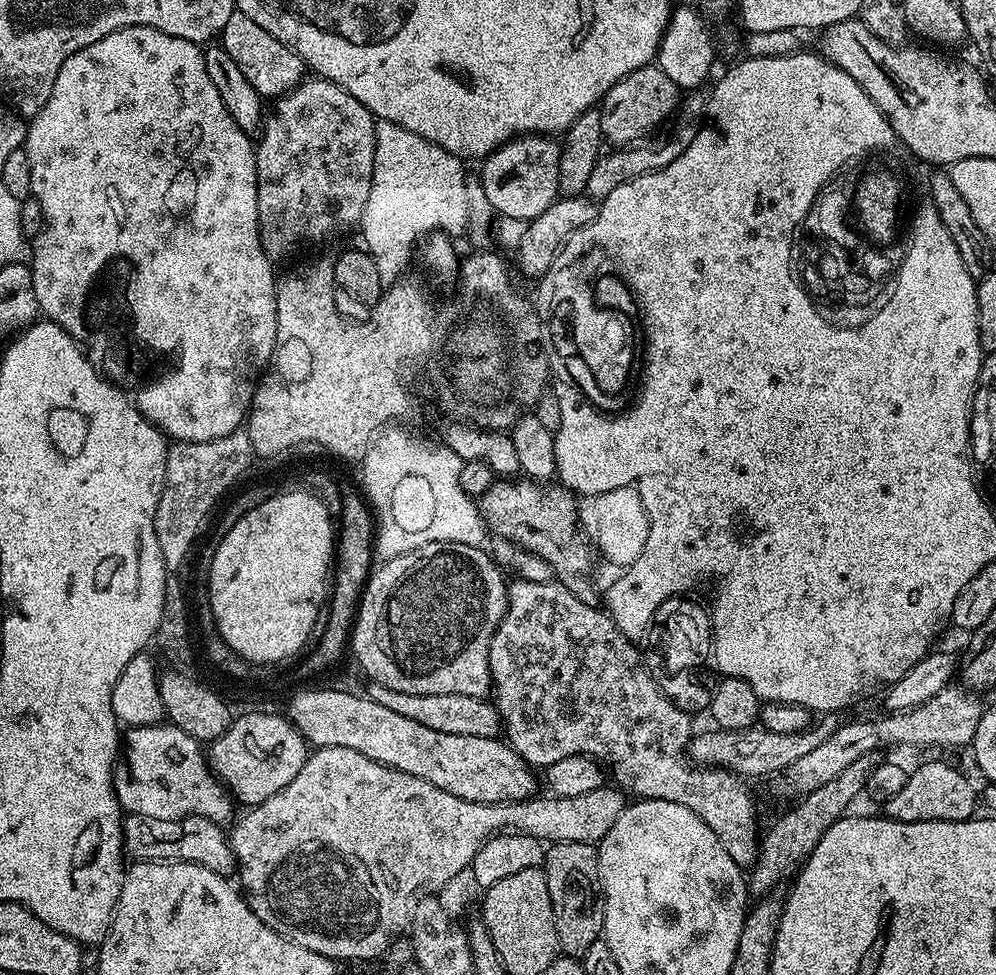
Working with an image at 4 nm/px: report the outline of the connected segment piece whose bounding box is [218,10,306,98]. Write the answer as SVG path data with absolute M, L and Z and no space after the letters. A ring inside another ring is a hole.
M232 11L226 26L220 31L218 44L226 50L226 54L230 54L230 58L234 58L234 63L238 70L242 70L246 82L250 82L250 86L254 86L254 90L258 90L262 98L284 96L305 79L304 59L292 48L278 42L278 38L274 38L270 30L262 30L262 26L258 26L258 22L254 22L254 18L244 12Z

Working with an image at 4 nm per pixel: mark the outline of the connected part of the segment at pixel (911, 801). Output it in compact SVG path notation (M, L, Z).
M928 760L920 769L909 771L906 786L894 798L883 801L883 815L898 822L923 820L971 820L977 815L978 788L964 772L951 768L944 760Z

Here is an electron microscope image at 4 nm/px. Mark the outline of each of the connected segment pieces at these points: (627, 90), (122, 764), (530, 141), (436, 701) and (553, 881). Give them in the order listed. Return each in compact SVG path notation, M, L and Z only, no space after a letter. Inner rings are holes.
M655 63L626 74L626 78L610 86L610 90L598 105L605 141L613 146L628 146L651 137L655 128L660 128L668 119L668 123L673 119L681 100L681 89L674 82L670 82L670 78L666 78L666 74L662 74L662 70Z
M171 722L128 728L123 733L114 783L121 809L134 816L159 820L201 816L221 826L234 820L234 797L212 771L201 741Z
M548 134L518 136L483 157L484 169L478 173L478 179L482 190L486 190L486 198L490 198L493 213L525 222L538 218L560 196L559 157L559 143Z
M371 683L368 695L372 700L390 710L397 711L404 718L411 718L430 730L444 734L465 734L470 737L497 737L502 730L500 713L487 699L476 699L464 694L414 695L390 690L378 683Z
M562 842L551 845L544 853L543 862L546 886L550 890L550 902L554 910L554 926L563 955L583 958L586 950L601 939L604 931L604 901L600 887L600 853L596 844L586 842Z

